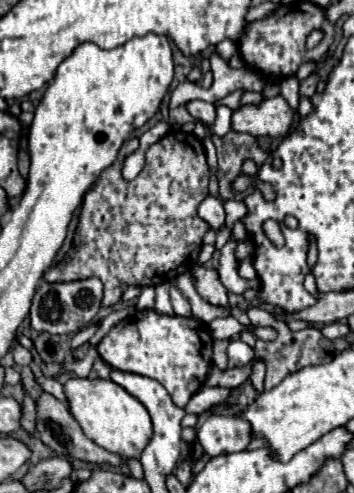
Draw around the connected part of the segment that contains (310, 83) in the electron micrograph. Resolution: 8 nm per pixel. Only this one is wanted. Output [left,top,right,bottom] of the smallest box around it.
[300,72,318,98]

